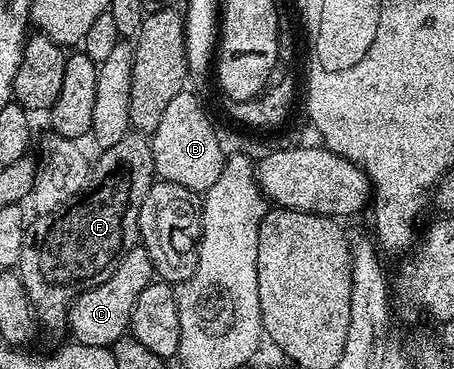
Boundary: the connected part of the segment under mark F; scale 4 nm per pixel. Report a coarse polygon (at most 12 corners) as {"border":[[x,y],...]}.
{"border":[[151,143],[103,149],[88,185],[25,243],[37,321],[72,301],[140,240]]}

